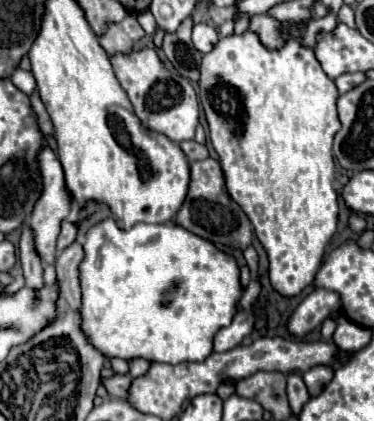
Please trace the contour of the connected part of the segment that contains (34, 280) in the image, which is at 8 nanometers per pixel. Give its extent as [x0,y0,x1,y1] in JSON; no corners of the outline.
[20,224,44,288]

